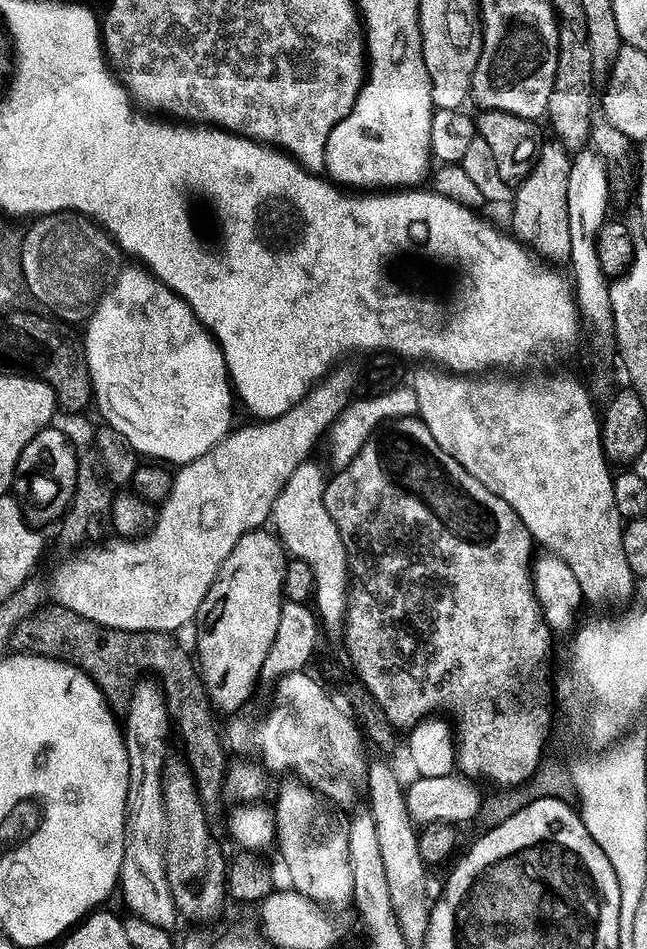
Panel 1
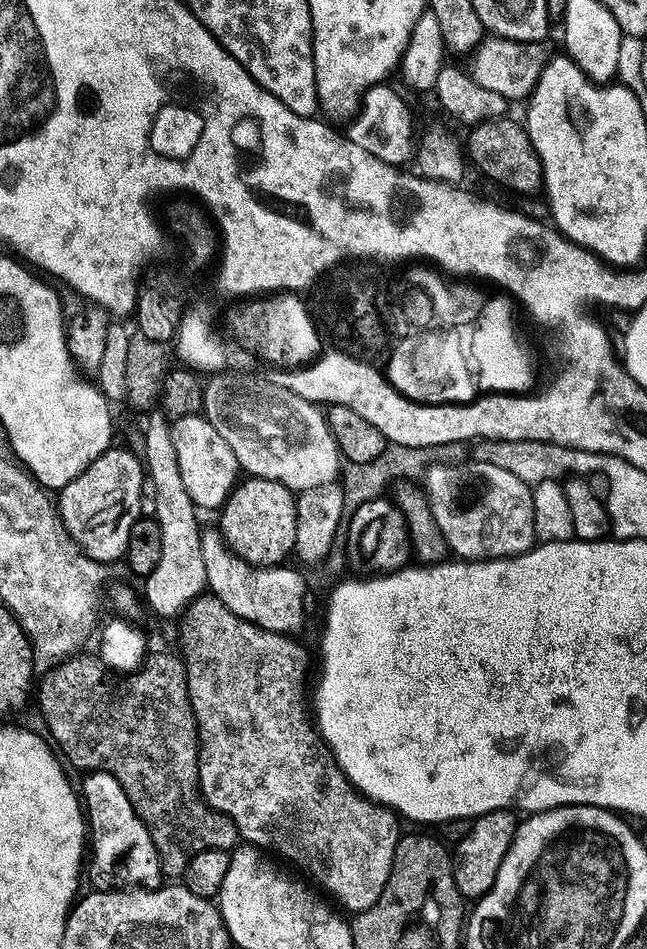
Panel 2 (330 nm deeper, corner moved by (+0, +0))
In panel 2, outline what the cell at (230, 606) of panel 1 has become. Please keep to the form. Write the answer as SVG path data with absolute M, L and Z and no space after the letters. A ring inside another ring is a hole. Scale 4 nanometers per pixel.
M244 478L233 487L219 509L218 527L224 541L238 558L254 568L274 568L293 555L295 546L295 506L297 497L282 482L266 478Z

